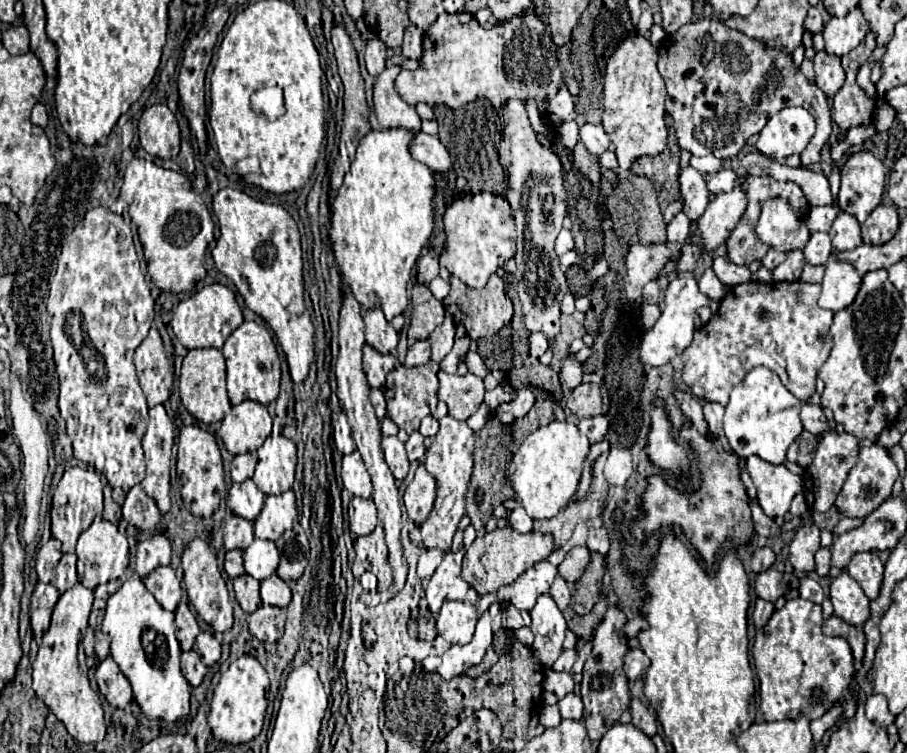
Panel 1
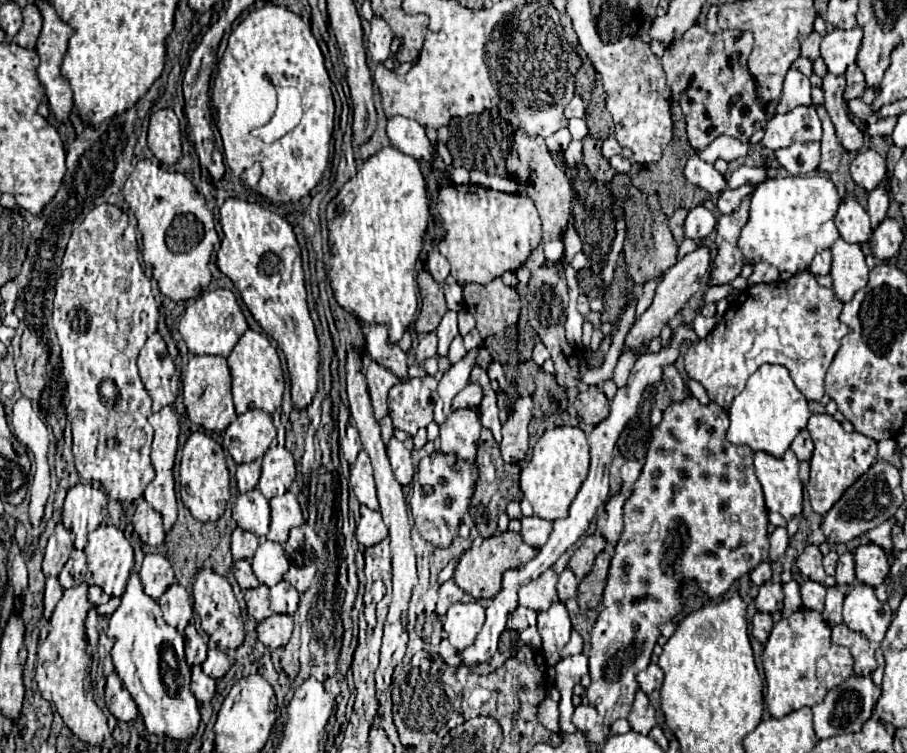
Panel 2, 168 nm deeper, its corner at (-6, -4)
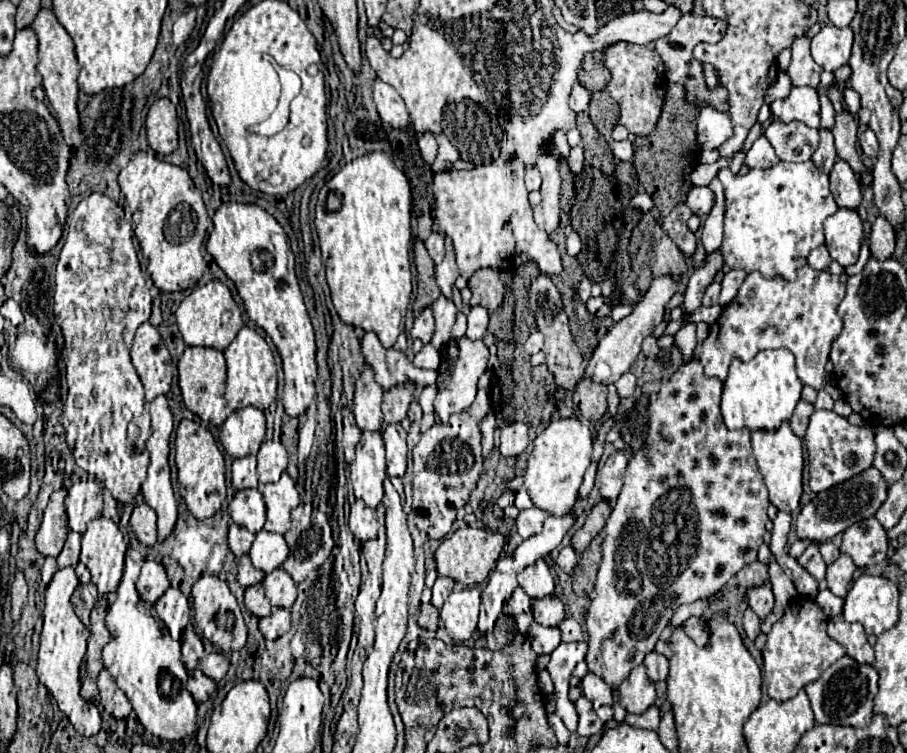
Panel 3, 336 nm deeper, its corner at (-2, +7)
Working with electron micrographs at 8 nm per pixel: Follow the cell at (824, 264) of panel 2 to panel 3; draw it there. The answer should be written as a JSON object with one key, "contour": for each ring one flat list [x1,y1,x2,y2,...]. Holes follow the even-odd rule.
{"contour":[[824,246,814,248,814,250,810,252,810,256,808,256,808,264,810,264,814,270,826,270,830,262,832,262,832,258,830,258,830,254,828,254,828,250,826,250]]}

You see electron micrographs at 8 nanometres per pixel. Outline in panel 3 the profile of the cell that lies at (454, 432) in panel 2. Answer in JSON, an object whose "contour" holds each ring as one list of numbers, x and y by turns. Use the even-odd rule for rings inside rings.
{"contour":[[466,336,456,342,452,354,456,354,454,372,448,378,442,378,438,396,434,400,436,416,442,424,452,414,464,412,470,408,470,404,476,398,476,382,486,370,488,362,488,348,482,344,482,340,468,340]]}

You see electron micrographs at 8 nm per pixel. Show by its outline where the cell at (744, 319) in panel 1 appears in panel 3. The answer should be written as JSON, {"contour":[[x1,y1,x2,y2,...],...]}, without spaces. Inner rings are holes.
{"contour":[[808,264,798,268,796,280,784,280,782,276,766,278,760,272,750,272,748,278,744,280,744,284,740,286,736,298,728,306,722,308,722,314,710,326,708,338,704,342,696,344,694,358,704,366,706,376,714,376,714,378,720,378,720,382,726,382,732,360,746,362,746,360,752,360,760,350,786,348,796,358,796,372,798,372,800,382,806,386,812,386,814,390,820,390,824,386,824,366,828,362,830,346,842,330,842,318,838,316,838,304,844,298,846,280,848,280,846,274,832,276,824,270,818,272,818,270,810,268]]}

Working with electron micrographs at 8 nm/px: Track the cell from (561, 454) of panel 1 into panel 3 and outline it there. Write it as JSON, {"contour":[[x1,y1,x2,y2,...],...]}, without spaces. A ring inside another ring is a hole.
{"contour":[[564,418,564,420,550,422,550,426,534,438,534,450,528,458,528,466,524,474,524,486,534,506,554,516,564,516,576,500,578,488,582,484,582,476,590,466,592,449,593,436,578,418]]}

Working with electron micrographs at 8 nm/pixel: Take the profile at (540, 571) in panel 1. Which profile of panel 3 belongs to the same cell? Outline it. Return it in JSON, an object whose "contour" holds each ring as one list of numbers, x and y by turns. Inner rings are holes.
{"contour":[[542,558,518,574,518,584,534,600,554,592,554,578,550,574,548,564]]}

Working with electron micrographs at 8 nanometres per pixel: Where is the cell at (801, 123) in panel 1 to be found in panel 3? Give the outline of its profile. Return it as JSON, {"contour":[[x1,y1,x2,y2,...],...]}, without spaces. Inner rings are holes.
{"contour":[[810,86,792,88,790,96,784,100,776,100,770,104,772,116,778,122,804,122,806,126,820,128,820,102,818,102,818,90]]}

